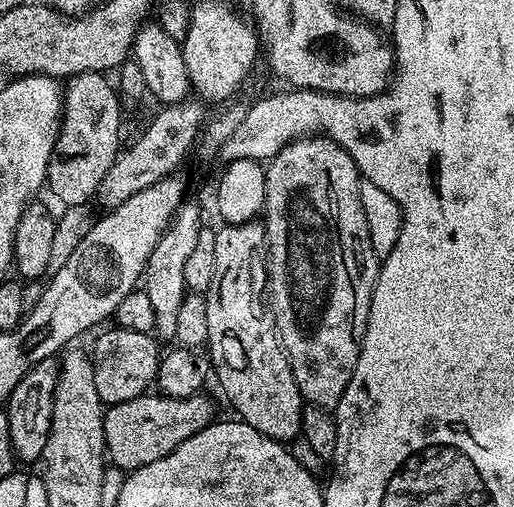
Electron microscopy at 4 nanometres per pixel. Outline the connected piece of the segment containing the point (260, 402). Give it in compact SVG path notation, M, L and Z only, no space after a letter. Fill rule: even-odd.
M261 222L253 223L228 223L219 226L214 231L216 237L216 273L212 276L212 285L209 291L205 292L206 308L208 309L208 354L210 356L210 366L212 368L213 378L218 378L218 383L222 386L222 391L226 394L228 402L234 406L235 416L240 417L241 422L252 425L261 435L266 435L270 439L279 441L289 441L297 439L302 433L302 409L304 400L300 389L294 380L294 370L290 368L290 360L287 359L285 351L282 349L282 342L278 339L278 330L274 327L274 318L270 315L268 306L268 284L266 281L266 229Z

